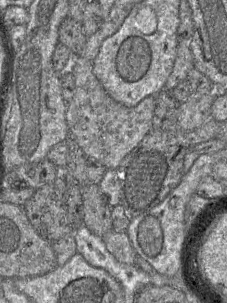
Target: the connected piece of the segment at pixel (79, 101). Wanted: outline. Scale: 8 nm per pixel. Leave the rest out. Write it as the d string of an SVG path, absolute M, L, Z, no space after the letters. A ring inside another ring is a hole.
M73 56L68 69L75 81L75 94L67 103L66 122L73 138L87 157L98 160L107 169L117 169L121 161L152 130L155 95L149 95L134 107L113 100L93 73L92 61Z

